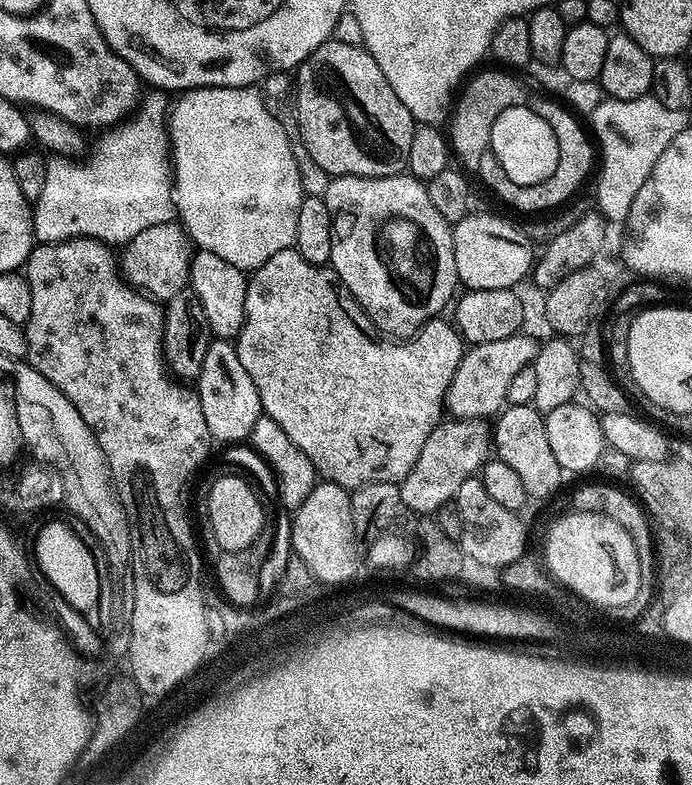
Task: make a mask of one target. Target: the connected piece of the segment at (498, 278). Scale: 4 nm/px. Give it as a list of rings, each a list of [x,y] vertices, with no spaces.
[[[486,213],[469,214],[452,230],[454,242],[454,266],[457,281],[465,289],[498,290],[515,289],[520,279],[532,271],[534,251],[528,240],[508,220],[500,216],[487,216]]]

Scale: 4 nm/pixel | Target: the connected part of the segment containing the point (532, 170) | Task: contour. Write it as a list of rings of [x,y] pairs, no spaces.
[[[504,108],[502,114],[496,116],[492,123],[492,139],[490,141],[490,152],[496,156],[510,181],[520,183],[522,186],[530,186],[532,183],[542,182],[550,177],[558,163],[558,138],[554,138],[554,130],[534,110],[529,108]]]

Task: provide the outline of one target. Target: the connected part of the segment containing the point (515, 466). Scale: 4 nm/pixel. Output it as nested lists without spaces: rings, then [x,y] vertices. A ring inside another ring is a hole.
[[[508,404],[495,417],[494,452],[518,478],[522,478],[522,486],[529,497],[555,497],[560,491],[562,469],[558,466],[558,458],[554,458],[554,450],[550,450],[550,441],[546,439],[545,413],[539,412],[535,404]]]

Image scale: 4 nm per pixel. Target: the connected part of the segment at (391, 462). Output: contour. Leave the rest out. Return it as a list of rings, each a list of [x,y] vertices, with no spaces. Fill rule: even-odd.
[[[295,247],[278,250],[274,258],[266,258],[266,262],[262,262],[262,266],[258,266],[248,276],[244,325],[240,335],[235,337],[234,343],[238,362],[242,362],[242,367],[246,369],[246,374],[250,374],[258,390],[263,415],[274,418],[274,422],[278,422],[278,426],[286,430],[290,442],[294,442],[294,446],[298,446],[298,450],[302,450],[302,454],[310,458],[310,462],[316,468],[317,477],[349,490],[374,482],[400,484],[406,478],[406,474],[414,470],[414,462],[418,462],[418,454],[422,454],[422,446],[426,446],[426,438],[430,438],[436,425],[441,423],[444,395],[450,386],[450,378],[454,378],[454,370],[458,370],[458,362],[464,357],[466,351],[465,341],[455,323],[448,321],[447,324],[444,318],[427,320],[414,335],[397,340],[377,338],[373,332],[371,318],[364,313],[360,303],[352,297],[350,290],[346,290],[346,286],[336,277],[331,267],[306,262],[306,258],[302,258],[302,254],[297,252]]]

